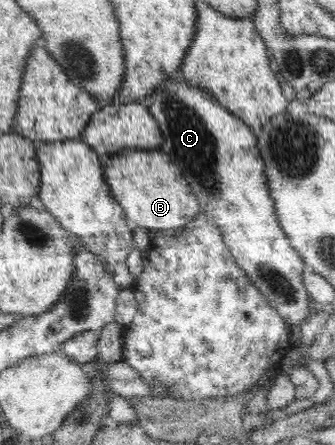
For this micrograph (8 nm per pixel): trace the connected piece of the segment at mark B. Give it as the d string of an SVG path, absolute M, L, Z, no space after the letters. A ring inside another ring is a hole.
M126 148L118 154L112 154L110 158L104 158L103 173L105 181L110 187L111 195L119 202L127 218L127 225L134 229L137 226L146 228L149 232L155 231L163 236L173 236L182 232L186 223L192 222L201 211L199 200L192 192L190 185L182 176L182 171L170 157L161 150L132 150Z

